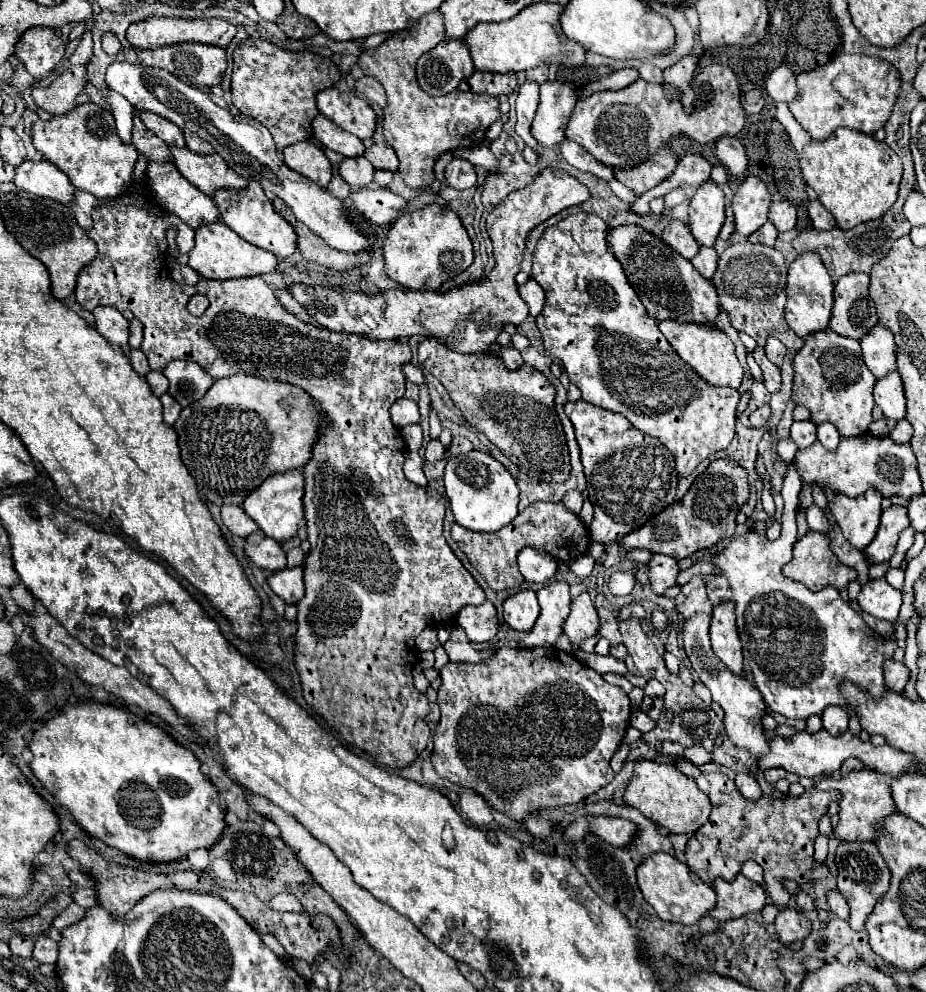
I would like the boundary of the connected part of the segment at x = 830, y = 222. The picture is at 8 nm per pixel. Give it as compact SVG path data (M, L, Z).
M818 200L810 202L810 206L808 206L808 214L810 214L810 220L812 220L814 228L818 228L818 230L830 230L830 228L836 226L834 216L832 216L832 214L830 214Z

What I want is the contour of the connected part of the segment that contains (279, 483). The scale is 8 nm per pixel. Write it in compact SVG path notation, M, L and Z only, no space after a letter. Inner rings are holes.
M288 470L282 474L272 474L264 484L260 484L244 500L244 512L260 526L260 530L276 542L286 542L298 532L298 524L304 518L304 476L302 470Z

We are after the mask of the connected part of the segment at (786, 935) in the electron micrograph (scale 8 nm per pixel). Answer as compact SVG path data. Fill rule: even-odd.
M794 908L780 910L774 926L776 926L778 938L782 944L792 944L792 942L804 940L812 932L812 926L810 926L808 918L804 916L804 912L798 912Z

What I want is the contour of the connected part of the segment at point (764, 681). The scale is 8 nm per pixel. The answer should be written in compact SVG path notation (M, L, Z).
M794 466L788 468L788 474L784 478L782 486L782 498L786 502L782 512L782 534L778 540L770 542L760 532L746 532L738 538L734 538L724 550L716 552L712 556L712 562L718 572L712 574L712 578L706 582L708 598L712 606L718 606L722 602L734 600L734 612L736 612L736 626L738 636L742 642L742 654L752 670L754 686L762 692L764 702L778 714L786 718L802 718L806 720L812 714L822 714L828 706L846 706L846 700L842 692L838 690L838 684L846 678L856 682L860 688L868 690L874 698L882 696L884 692L884 676L882 676L882 662L892 658L892 652L896 650L896 642L876 634L866 626L866 622L852 610L850 602L842 600L838 590L828 586L818 592L808 590L800 582L792 582L782 574L782 566L792 560L792 546L798 538L798 526L796 526L796 504L800 494L800 476Z

